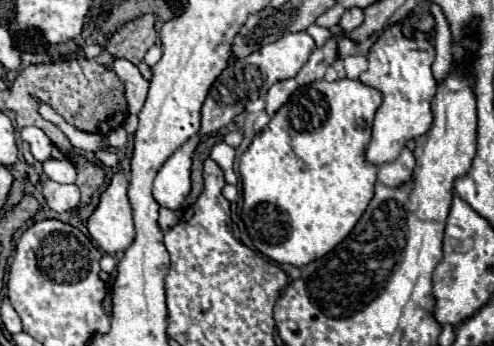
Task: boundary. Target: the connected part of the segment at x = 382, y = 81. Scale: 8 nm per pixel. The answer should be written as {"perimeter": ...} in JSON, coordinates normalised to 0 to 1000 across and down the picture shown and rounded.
{"perimeter":[[[791,75],[787,87],[779,87],[767,116],[751,133],[747,145],[747,197],[731,214],[731,237],[767,260],[775,272],[775,301],[767,306],[763,329],[759,329],[759,353],[755,353],[755,387],[751,387],[751,410],[739,434],[739,462],[755,480],[771,480],[783,468],[796,468],[808,439],[820,428],[824,405],[840,405],[852,387],[860,387],[872,358],[877,358],[877,324],[872,324],[872,289],[885,266],[885,231],[877,225],[872,208],[872,185],[881,173],[881,139],[868,121],[868,110],[852,92],[840,98],[840,110],[820,110],[808,75]]]}

